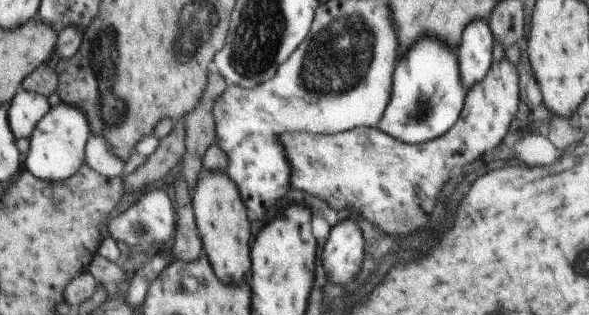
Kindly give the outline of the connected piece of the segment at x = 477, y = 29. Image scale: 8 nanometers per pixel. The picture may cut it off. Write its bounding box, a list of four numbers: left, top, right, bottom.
[455,19,491,89]

